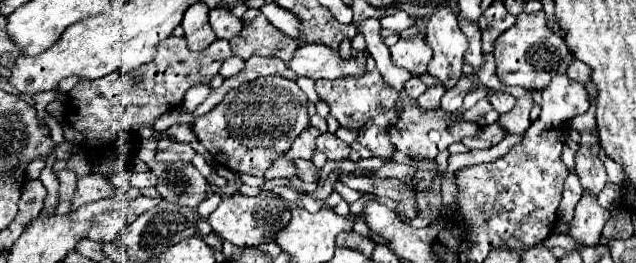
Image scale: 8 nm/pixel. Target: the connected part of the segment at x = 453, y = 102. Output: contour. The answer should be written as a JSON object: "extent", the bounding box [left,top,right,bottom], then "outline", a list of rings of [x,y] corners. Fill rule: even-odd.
{"extent":[441,78,477,112],"outline":[[[459,78],[459,82],[445,92],[445,96],[441,98],[441,108],[447,110],[447,112],[457,112],[461,110],[461,104],[463,104],[463,96],[469,92],[469,90],[475,90],[477,88],[477,82],[473,78]]]}

